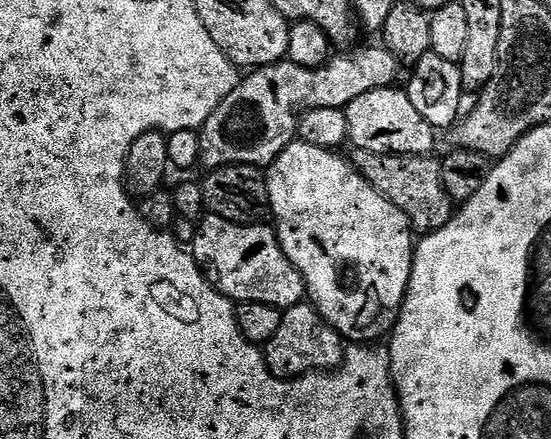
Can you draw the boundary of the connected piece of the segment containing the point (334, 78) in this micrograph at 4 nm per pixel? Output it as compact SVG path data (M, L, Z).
M386 46L364 47L361 51L356 50L340 53L340 56L337 54L320 67L303 67L291 61L281 61L270 67L257 67L249 70L237 83L235 89L222 101L222 105L218 105L218 109L214 109L214 113L210 113L210 117L203 120L198 131L200 163L203 166L206 165L208 169L236 164L259 169L267 168L297 138L298 120L305 111L334 109L335 107L347 109L350 101L362 97L362 93L391 87L397 82L396 74L400 69L402 70L402 63Z

